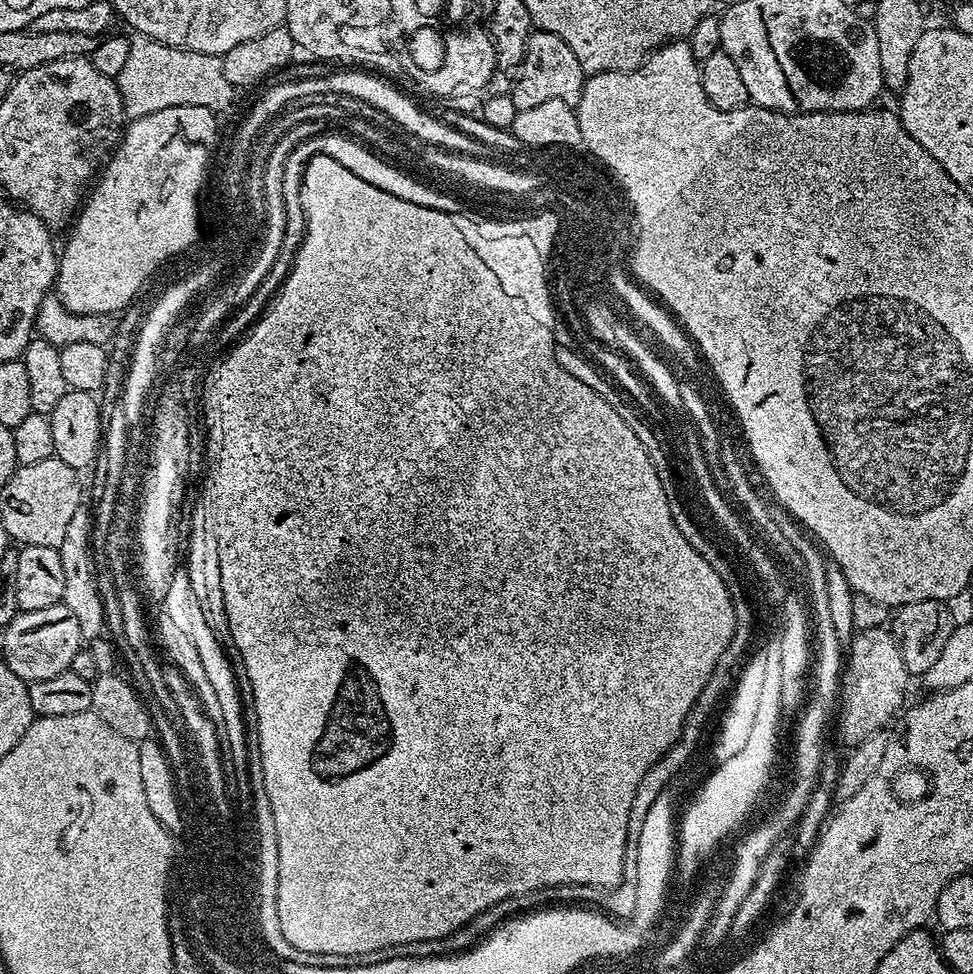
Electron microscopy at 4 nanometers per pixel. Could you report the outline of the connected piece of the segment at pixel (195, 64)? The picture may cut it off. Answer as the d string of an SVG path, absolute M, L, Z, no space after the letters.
M147 38L137 39L133 43L122 74L114 79L122 94L124 115L128 118L154 114L166 107L201 105L210 106L212 112L223 114L231 106L232 99L238 96L237 89L232 87L222 71L221 57L166 46Z

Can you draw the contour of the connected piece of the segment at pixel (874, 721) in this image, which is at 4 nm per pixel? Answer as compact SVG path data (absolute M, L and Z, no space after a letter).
M887 627L862 630L853 635L851 644L846 648L846 663L840 674L838 697L840 736L848 746L862 742L876 732L885 731L889 727L887 724L896 715L896 719L901 715L908 683L910 677L906 662L902 662L902 650L898 650L898 642Z

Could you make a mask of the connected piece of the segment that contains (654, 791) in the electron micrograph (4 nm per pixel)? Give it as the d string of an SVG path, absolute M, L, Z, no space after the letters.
M678 496L672 500L670 504L670 514L676 512L676 519L674 523L678 525L678 530L682 530L682 534L686 537L686 542L690 542L690 546L694 546L694 550L698 550L698 554L702 554L702 558L706 558L706 562L710 562L710 566L714 566L718 578L722 578L722 582L726 582L726 590L732 599L734 606L734 614L736 615L736 629L730 638L730 646L726 646L726 650L722 650L724 655L724 664L720 664L720 672L716 674L716 680L711 680L712 684L706 682L708 692L702 690L704 693L704 704L700 708L700 712L696 712L696 716L688 716L688 722L685 724L684 729L680 731L680 739L677 740L674 746L670 746L670 750L662 758L658 758L658 762L654 762L654 766L650 766L650 770L646 770L646 774L642 778L642 782L636 791L634 798L634 806L630 810L630 822L628 823L628 833L626 834L626 854L624 855L624 878L620 881L619 886L616 888L616 917L617 921L623 922L630 919L634 914L634 906L636 905L638 895L638 868L640 862L640 852L638 848L639 835L642 831L642 822L646 819L646 814L649 813L650 806L653 805L654 800L660 794L665 792L669 787L668 783L687 766L692 760L692 755L696 752L696 747L700 744L700 739L704 736L704 731L710 727L710 720L704 717L704 712L713 715L715 704L720 699L727 697L733 691L734 681L738 676L738 669L745 663L746 657L749 655L748 643L752 640L752 608L748 605L748 600L744 597L746 592L745 585L740 580L733 580L732 574L725 568L724 561L720 560L712 548L708 546L702 539L700 527L693 520L693 516L688 511L685 501L682 499L679 504L676 501L681 497Z

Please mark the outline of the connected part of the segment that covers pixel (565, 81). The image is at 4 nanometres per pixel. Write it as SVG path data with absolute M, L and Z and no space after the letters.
M533 30L528 35L528 53L518 69L518 75L520 81L510 89L517 112L530 110L533 106L551 100L561 100L574 106L580 101L586 79L584 67L578 62L578 58L574 58L574 50L570 50L570 46L566 46L566 42L558 38L558 34L539 30Z

